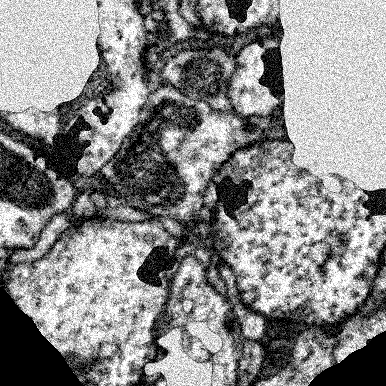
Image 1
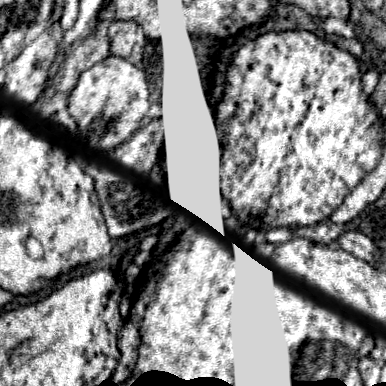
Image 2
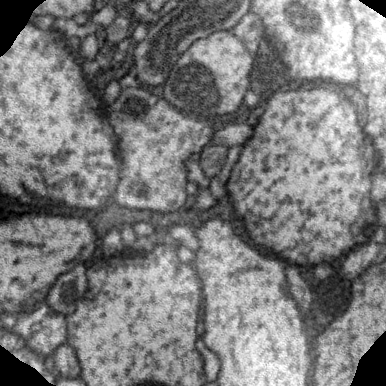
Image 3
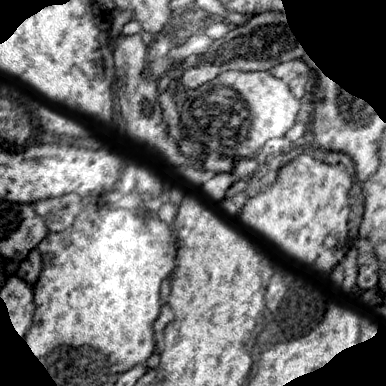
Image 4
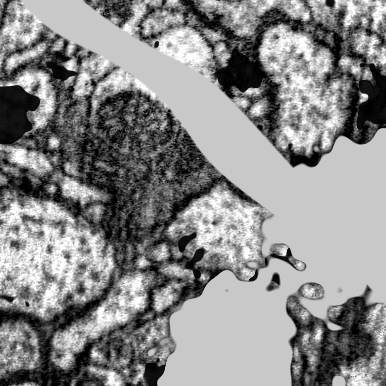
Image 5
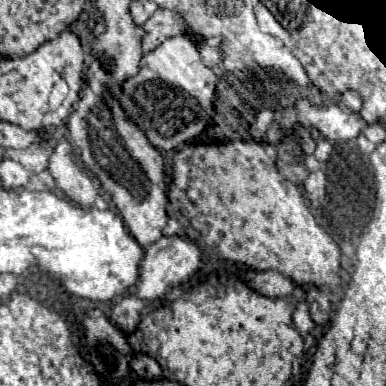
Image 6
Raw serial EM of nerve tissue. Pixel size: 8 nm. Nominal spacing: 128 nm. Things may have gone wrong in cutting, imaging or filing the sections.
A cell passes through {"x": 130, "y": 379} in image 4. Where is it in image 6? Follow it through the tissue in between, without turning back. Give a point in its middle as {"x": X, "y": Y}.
{"x": 302, "y": 320}

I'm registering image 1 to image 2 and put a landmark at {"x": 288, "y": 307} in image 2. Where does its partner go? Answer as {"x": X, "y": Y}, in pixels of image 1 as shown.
{"x": 106, "y": 321}

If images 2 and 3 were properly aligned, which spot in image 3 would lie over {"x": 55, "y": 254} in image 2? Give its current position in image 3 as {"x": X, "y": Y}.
{"x": 44, "y": 183}

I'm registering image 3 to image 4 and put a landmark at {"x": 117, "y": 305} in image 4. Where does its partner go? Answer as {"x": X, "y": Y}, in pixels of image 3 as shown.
{"x": 160, "y": 341}

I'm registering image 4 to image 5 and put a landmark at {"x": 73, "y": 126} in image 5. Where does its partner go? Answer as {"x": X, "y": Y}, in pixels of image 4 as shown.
{"x": 184, "y": 80}

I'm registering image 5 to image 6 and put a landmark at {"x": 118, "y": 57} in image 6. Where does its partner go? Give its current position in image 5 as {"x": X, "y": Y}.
{"x": 107, "y": 70}

